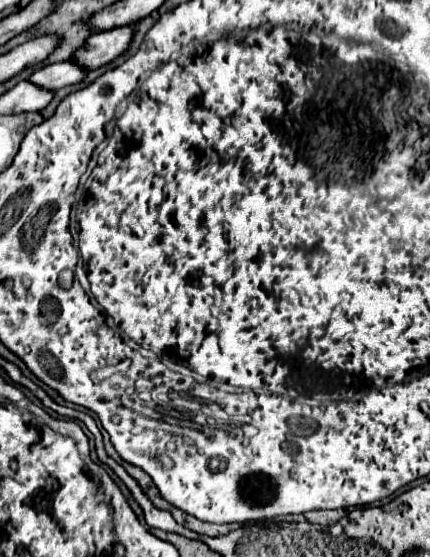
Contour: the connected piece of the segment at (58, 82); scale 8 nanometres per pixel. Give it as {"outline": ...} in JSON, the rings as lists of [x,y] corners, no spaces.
{"outline":[[[58,62],[58,64],[48,64],[44,68],[38,68],[28,80],[32,84],[38,84],[40,88],[50,88],[60,90],[70,84],[78,84],[86,76],[84,68],[78,68],[74,62]]]}

